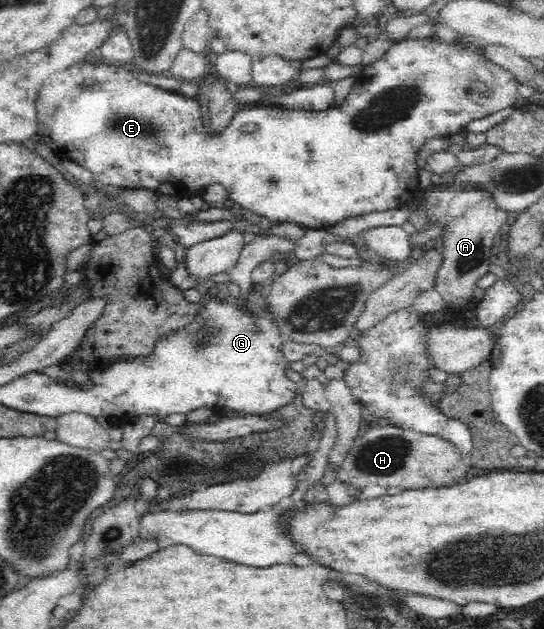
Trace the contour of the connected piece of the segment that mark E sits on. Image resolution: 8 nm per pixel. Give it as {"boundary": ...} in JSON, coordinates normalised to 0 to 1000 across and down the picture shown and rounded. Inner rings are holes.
{"boundary":[[[743,60],[728,65],[717,78],[689,100],[673,105],[658,121],[647,145],[640,148],[638,161],[631,167],[616,169],[596,176],[526,176],[518,173],[474,172],[471,167],[445,167],[426,188],[425,199],[401,216],[375,205],[371,178],[366,161],[357,154],[340,154],[324,146],[309,146],[279,135],[257,130],[246,121],[235,121],[235,108],[210,100],[165,100],[129,103],[127,110],[110,110],[81,129],[81,138],[70,154],[70,218],[74,226],[90,231],[107,251],[129,251],[140,262],[154,266],[169,278],[178,294],[199,293],[213,299],[257,300],[268,299],[316,315],[346,315],[375,305],[386,291],[404,291],[421,307],[421,315],[434,323],[434,329],[456,332],[506,355],[544,355],[563,364],[597,364],[629,350],[660,345],[684,337],[706,337],[733,332],[748,326],[765,313],[768,300],[768,269],[765,242],[787,221],[798,218],[829,218],[855,210],[857,200],[869,191],[936,172],[949,164],[956,153],[949,127],[926,111],[890,95],[882,89],[879,73],[847,75],[847,72],[820,72],[805,68],[796,60]],[[450,197],[469,197],[472,203],[463,211],[445,207]]]}

